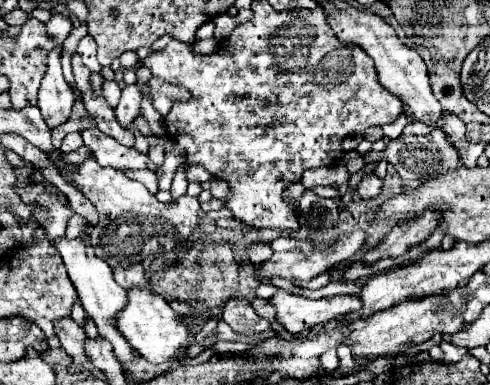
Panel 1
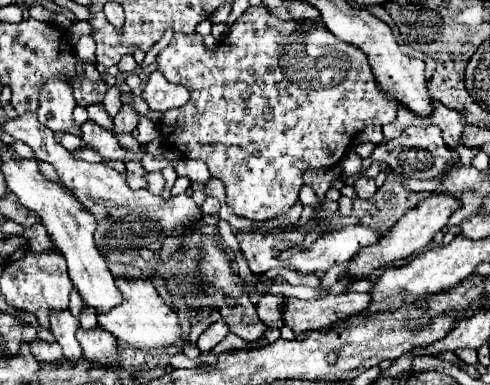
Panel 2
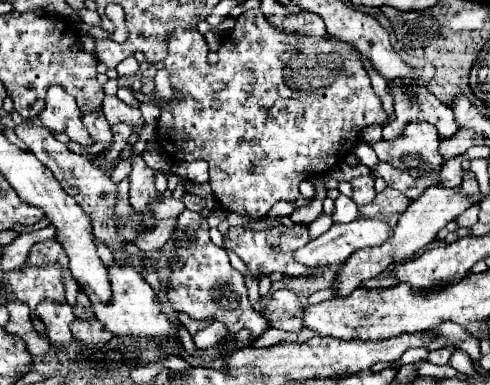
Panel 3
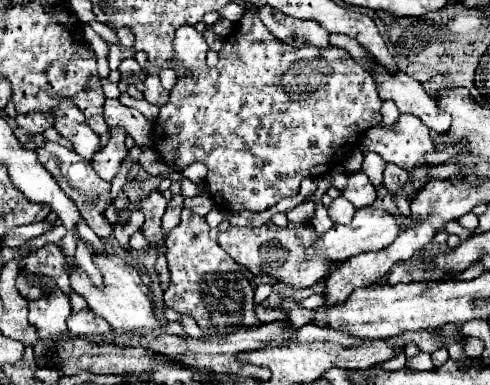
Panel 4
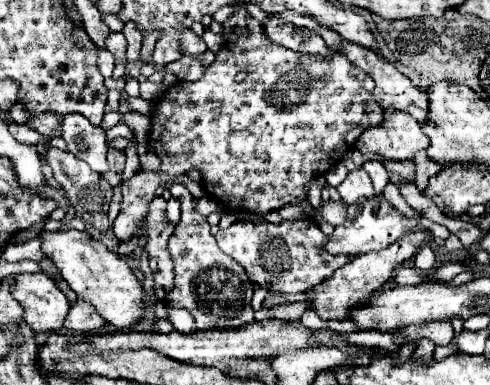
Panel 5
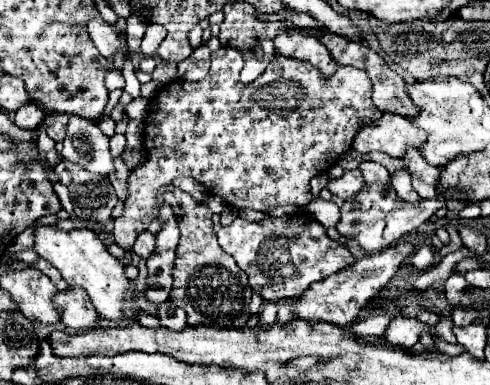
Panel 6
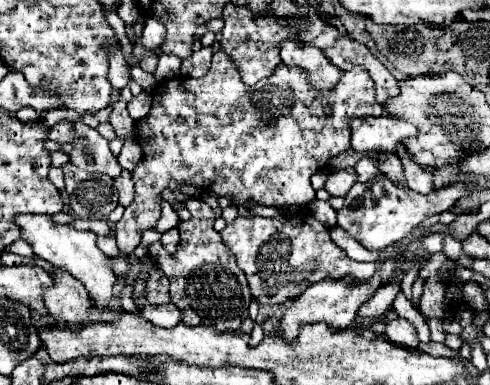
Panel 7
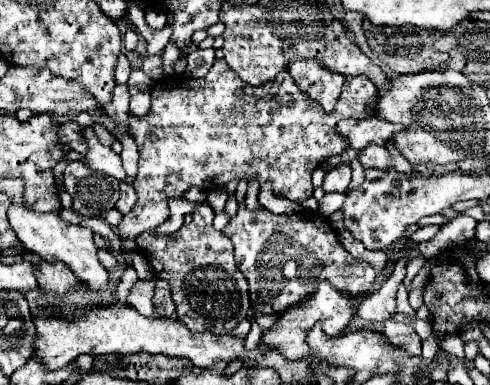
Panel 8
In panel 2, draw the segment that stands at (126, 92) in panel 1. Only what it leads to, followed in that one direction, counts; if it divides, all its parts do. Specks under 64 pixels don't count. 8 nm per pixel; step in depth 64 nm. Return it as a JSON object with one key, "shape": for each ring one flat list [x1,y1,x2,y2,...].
{"shape":[[124,106,114,118,114,134,130,134,138,126,138,112,132,106]]}

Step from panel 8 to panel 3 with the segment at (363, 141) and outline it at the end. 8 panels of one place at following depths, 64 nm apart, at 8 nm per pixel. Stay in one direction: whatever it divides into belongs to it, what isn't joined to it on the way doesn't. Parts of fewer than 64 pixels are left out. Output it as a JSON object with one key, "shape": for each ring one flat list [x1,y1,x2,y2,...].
{"shape":[[408,122,398,138,380,140,370,146,382,162,388,162,398,170,406,170,414,178,440,170,444,162,438,154,440,136,436,126,424,122]]}

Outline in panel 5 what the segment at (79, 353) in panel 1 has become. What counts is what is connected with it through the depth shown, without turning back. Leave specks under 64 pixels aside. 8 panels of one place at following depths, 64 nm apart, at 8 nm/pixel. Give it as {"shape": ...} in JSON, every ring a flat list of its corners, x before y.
{"shape":[[44,272,16,274,12,282,12,296,20,300,24,320,34,332,58,332,64,326,64,318,70,308,68,298]]}

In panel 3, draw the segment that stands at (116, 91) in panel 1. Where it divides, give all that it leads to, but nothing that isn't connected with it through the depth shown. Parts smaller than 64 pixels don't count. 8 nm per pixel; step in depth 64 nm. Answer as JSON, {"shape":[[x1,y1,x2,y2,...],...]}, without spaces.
{"shape":[[106,98,102,110,104,110,106,120,108,120,110,124,116,124,116,122,130,124,130,126,134,128,134,134,140,136,140,130,144,128,144,118,142,118,142,114,140,114,138,108,132,108,132,106,124,104,124,102,118,100,118,98]]}

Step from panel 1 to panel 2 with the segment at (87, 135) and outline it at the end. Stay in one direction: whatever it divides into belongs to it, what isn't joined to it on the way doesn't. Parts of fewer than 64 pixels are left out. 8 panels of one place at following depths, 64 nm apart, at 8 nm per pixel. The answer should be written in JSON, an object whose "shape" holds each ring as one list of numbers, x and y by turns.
{"shape":[[92,120,84,122,82,132,84,132,82,134,82,140,90,148,94,148,96,152,100,152,104,158,108,158,108,160,140,160,144,156,142,152,140,154,132,154,130,150,122,148,110,130,98,126]]}

